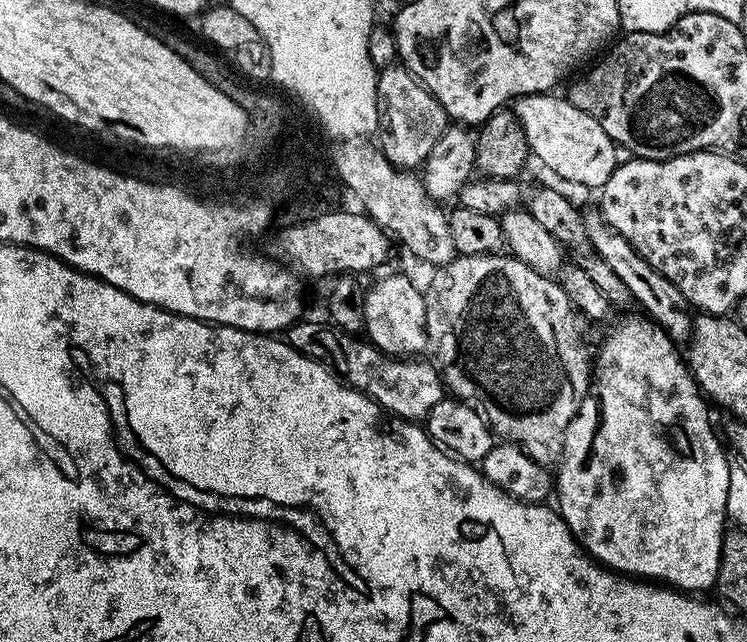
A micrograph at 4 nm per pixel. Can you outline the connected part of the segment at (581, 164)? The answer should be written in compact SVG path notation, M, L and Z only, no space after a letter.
M537 94L521 96L515 101L514 113L520 120L520 129L528 143L528 151L536 156L556 176L564 180L573 180L584 188L599 190L610 178L618 163L617 145L611 138L580 108L572 104L563 95Z

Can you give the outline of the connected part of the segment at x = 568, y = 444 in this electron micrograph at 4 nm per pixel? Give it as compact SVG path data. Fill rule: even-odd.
M643 315L632 316L629 320L624 320L612 333L605 335L603 337L602 343L599 345L598 351L600 351L600 357L595 357L594 367L590 372L590 383L588 386L588 395L584 397L582 406L578 410L578 414L570 422L570 426L566 430L564 435L564 452L561 454L558 461L558 469L560 468L560 473L557 471L554 476L554 496L555 499L560 499L560 504L558 503L558 511L560 516L566 522L566 526L571 530L573 536L576 538L576 543L596 561L597 564L603 566L605 569L611 570L616 574L623 574L629 578L643 578L648 582L659 582L661 585L667 586L673 590L679 590L685 594L700 594L703 588L711 589L716 583L716 572L720 569L720 547L722 546L722 538L724 537L726 531L726 517L727 512L727 486L730 485L730 474L731 467L730 461L728 462L728 456L724 453L725 445L722 443L720 445L720 440L716 437L716 432L712 429L712 420L708 417L708 404L709 401L705 399L700 390L700 385L696 382L696 377L692 375L691 367L687 363L684 364L680 361L680 356L676 353L677 345L674 343L671 336L656 323L655 320L651 318L645 318Z

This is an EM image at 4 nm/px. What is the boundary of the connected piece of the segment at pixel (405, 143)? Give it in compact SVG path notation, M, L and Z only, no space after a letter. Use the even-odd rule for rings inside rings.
M381 67L376 77L376 98L382 109L383 128L386 135L378 140L385 158L396 168L416 170L428 159L438 138L450 126L446 110L407 68Z

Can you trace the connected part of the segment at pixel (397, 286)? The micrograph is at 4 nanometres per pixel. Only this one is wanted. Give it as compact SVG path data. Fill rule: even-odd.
M384 276L371 289L364 293L365 298L365 324L363 331L367 339L371 340L377 348L384 351L385 356L398 356L401 358L416 358L427 348L430 348L430 333L426 322L426 302L424 292L416 289L416 284L408 276Z

